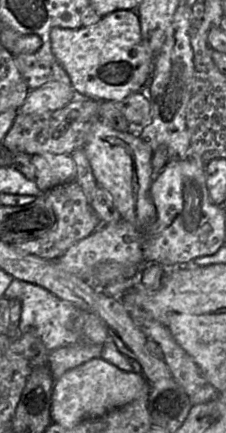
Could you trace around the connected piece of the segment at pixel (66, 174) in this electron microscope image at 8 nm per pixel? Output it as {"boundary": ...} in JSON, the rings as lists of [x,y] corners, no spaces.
{"boundary":[[[37,154],[32,156],[32,163],[36,168],[35,181],[41,191],[47,191],[76,178],[76,164],[69,154]]]}

